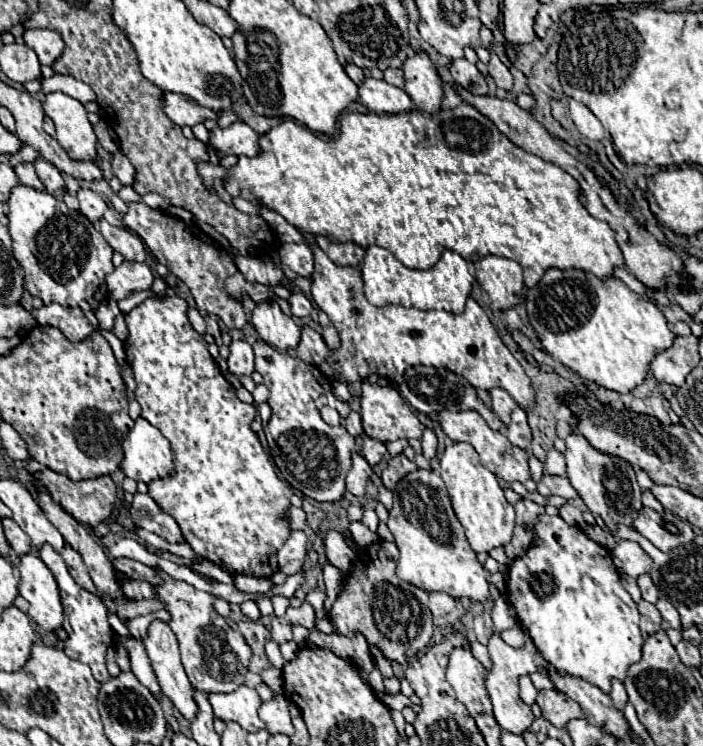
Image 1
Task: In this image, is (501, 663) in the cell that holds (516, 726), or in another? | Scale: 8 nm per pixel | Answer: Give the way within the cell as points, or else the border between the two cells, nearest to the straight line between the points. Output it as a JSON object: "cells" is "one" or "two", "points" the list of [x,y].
{"cells":"one","points":[[506,695]]}

